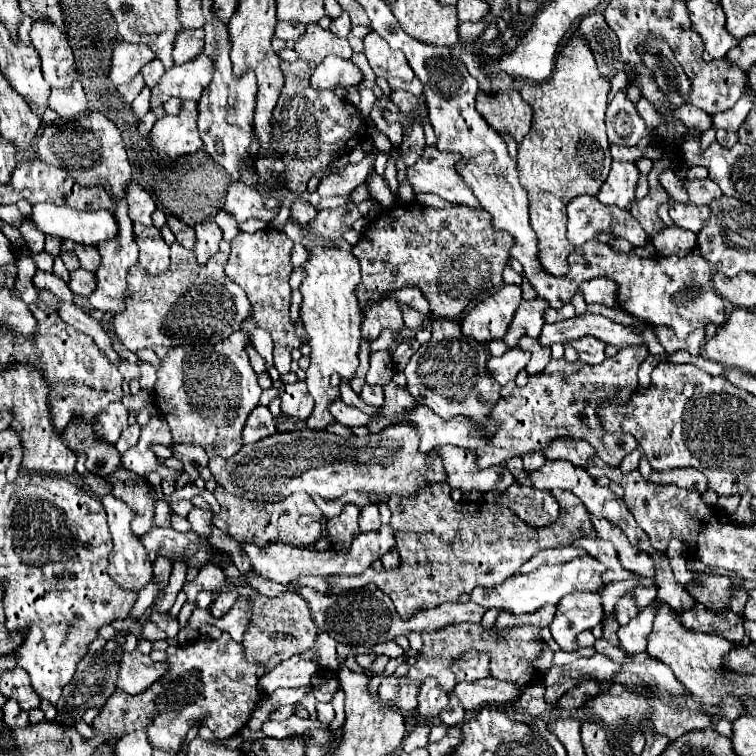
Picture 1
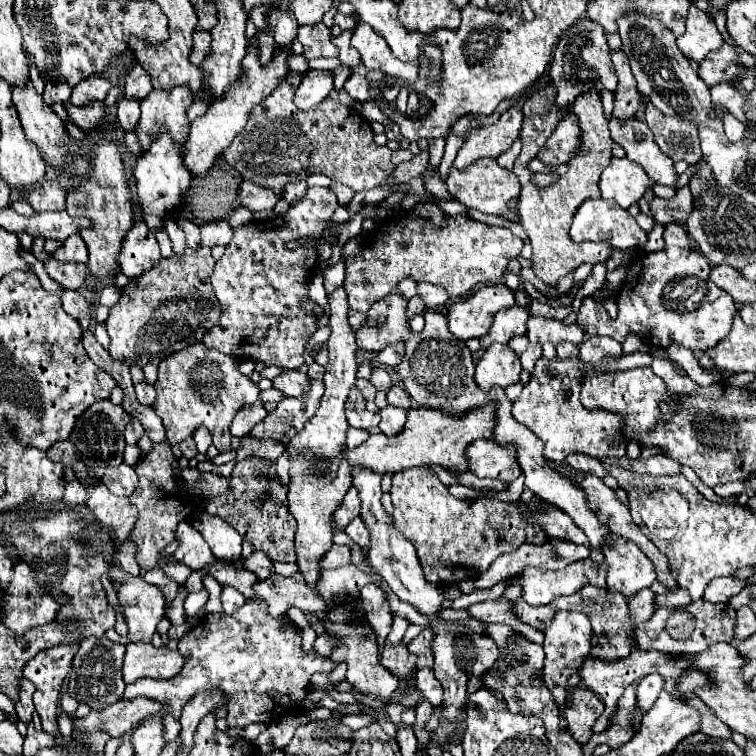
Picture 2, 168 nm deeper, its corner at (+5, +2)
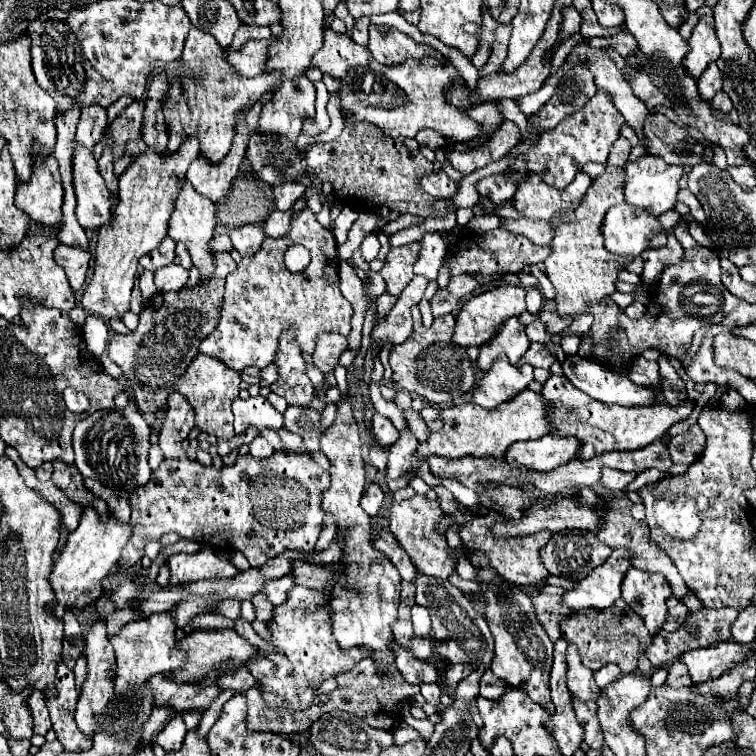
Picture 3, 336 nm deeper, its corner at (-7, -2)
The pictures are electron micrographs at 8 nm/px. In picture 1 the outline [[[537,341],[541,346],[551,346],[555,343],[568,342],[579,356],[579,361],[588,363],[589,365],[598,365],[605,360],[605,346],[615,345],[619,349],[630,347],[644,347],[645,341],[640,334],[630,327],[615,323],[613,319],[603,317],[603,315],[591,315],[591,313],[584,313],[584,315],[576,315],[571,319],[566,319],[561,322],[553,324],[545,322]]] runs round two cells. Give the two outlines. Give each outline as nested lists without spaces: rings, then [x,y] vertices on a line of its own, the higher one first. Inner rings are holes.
[[[591,313],[576,315],[553,324],[545,322],[537,341],[541,346],[551,346],[586,336],[593,336],[606,345],[615,345],[619,349],[644,347],[645,344],[644,338],[629,326],[615,323],[613,319],[603,315],[591,315]]]
[[[593,336],[581,337],[568,342],[579,356],[579,361],[589,365],[598,365],[605,360],[605,346],[603,341]]]

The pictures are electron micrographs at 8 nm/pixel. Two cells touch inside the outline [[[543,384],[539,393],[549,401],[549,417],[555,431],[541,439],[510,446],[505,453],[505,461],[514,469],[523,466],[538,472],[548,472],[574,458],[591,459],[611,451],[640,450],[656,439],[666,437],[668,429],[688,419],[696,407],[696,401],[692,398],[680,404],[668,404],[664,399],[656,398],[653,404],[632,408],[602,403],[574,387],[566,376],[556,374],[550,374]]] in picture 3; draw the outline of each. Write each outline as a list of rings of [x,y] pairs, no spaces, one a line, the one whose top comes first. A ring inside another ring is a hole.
[[[550,374],[539,391],[542,397],[549,401],[549,417],[555,426],[556,436],[577,437],[583,444],[577,458],[591,459],[611,451],[634,451],[647,447],[656,439],[666,437],[668,429],[675,423],[684,422],[696,407],[696,401],[689,398],[680,404],[668,404],[662,398],[656,398],[653,404],[635,406],[602,403],[587,393],[574,387],[566,376]]]
[[[545,435],[541,439],[514,443],[505,453],[505,461],[517,469],[528,467],[548,472],[577,458],[583,444],[577,437]]]

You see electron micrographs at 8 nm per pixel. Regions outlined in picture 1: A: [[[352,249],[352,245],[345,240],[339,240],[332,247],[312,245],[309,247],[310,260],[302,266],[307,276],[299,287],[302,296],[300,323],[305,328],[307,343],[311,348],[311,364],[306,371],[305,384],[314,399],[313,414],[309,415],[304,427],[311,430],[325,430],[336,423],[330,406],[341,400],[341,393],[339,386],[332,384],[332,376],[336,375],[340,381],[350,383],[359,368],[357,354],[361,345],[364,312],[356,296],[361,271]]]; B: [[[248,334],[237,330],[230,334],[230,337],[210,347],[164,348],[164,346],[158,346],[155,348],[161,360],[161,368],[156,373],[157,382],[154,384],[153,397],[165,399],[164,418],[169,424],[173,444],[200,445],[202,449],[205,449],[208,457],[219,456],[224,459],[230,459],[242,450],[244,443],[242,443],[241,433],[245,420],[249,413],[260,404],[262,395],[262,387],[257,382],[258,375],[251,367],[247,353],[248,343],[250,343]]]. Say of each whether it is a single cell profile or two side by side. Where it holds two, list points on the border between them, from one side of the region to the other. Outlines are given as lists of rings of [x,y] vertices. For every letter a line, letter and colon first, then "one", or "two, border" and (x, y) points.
A: one
B: one

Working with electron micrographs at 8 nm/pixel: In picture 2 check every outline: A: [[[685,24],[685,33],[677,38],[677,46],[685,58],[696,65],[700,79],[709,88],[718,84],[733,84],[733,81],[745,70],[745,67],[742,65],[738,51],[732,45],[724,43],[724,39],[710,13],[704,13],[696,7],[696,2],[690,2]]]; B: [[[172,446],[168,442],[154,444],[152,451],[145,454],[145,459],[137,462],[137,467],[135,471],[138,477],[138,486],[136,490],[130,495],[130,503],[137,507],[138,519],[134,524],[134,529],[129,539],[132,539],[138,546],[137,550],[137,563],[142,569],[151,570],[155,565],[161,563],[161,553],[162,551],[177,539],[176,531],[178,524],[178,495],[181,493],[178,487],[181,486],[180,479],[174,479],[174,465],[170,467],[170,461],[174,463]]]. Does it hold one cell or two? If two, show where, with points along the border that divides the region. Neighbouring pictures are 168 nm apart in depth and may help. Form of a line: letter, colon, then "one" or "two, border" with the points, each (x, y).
A: two, border (724, 44), (708, 53), (696, 65)
B: one

